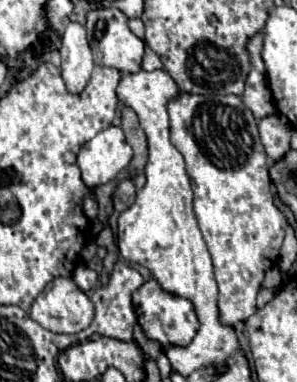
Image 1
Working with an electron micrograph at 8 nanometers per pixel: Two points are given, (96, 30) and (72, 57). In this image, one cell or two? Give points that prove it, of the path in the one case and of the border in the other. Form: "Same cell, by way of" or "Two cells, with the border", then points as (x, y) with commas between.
Two cells, with the border (84, 24), (84, 28), (86, 28), (87, 30), (87, 39), (92, 49), (92, 56), (95, 65)

